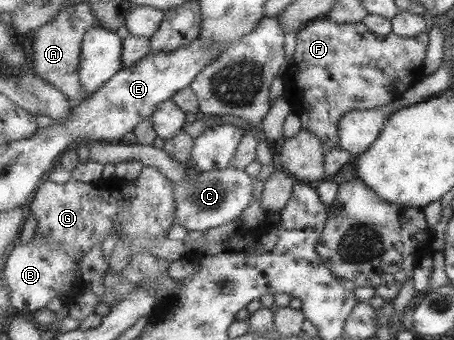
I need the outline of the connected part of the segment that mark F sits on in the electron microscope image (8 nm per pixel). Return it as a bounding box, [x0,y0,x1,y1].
[282,18,431,148]

